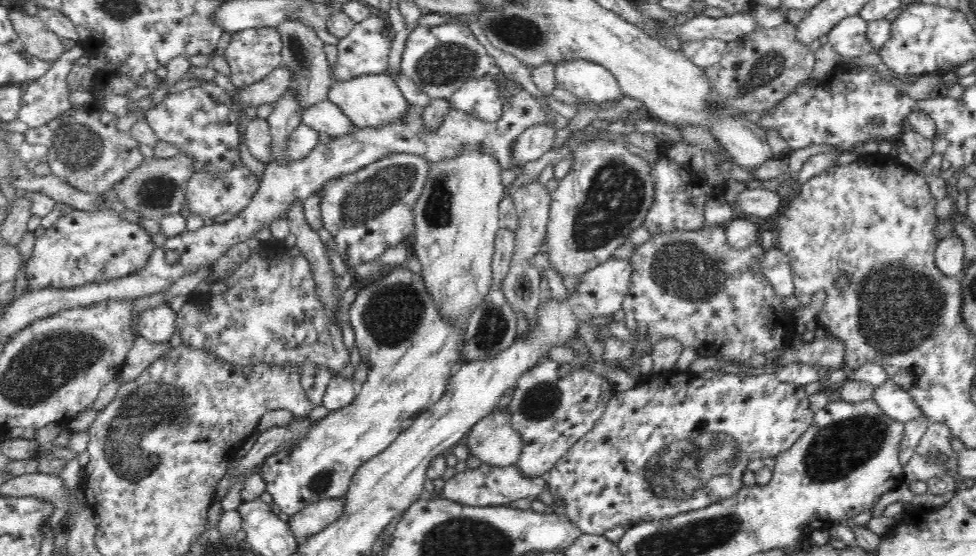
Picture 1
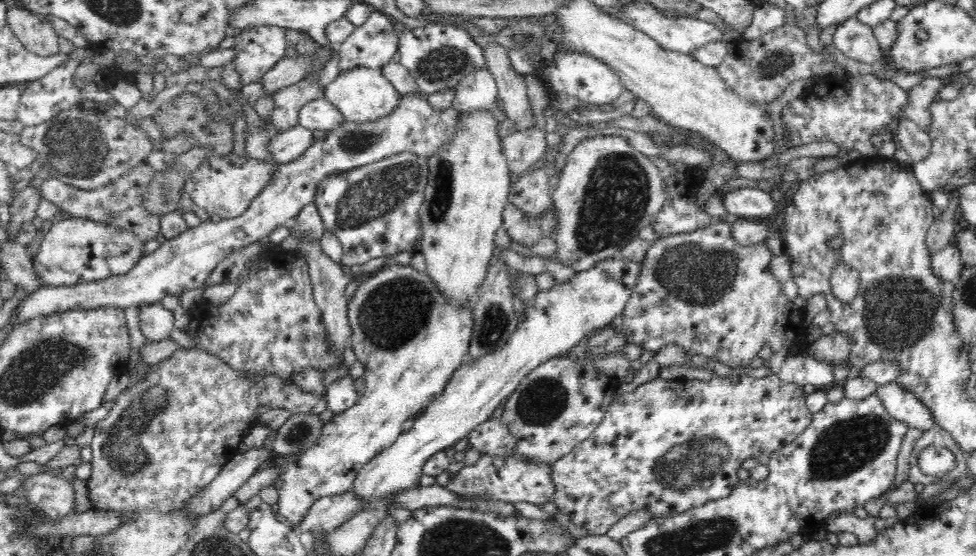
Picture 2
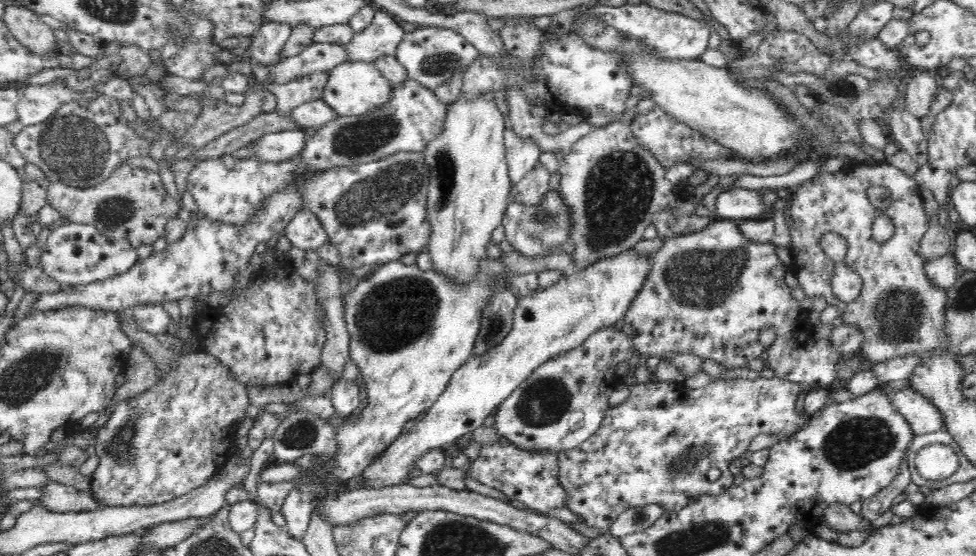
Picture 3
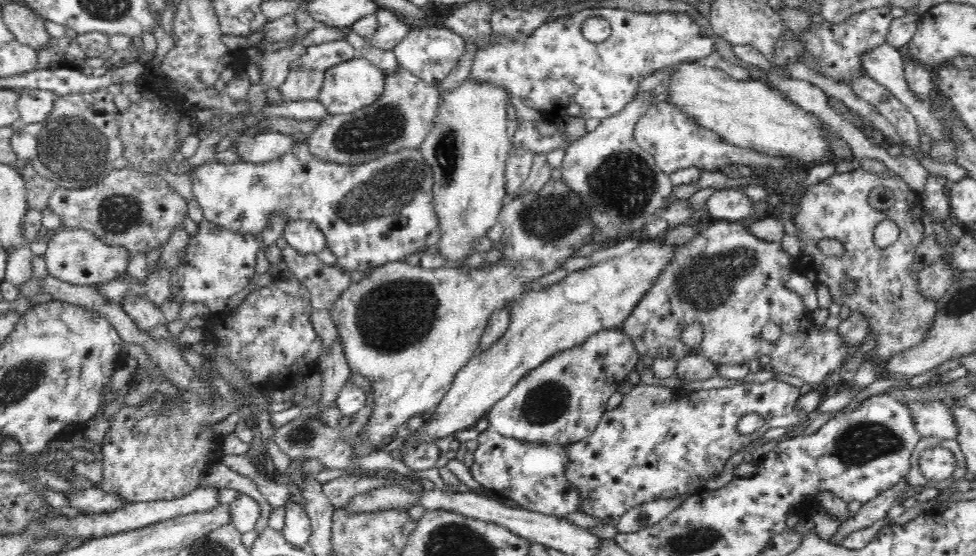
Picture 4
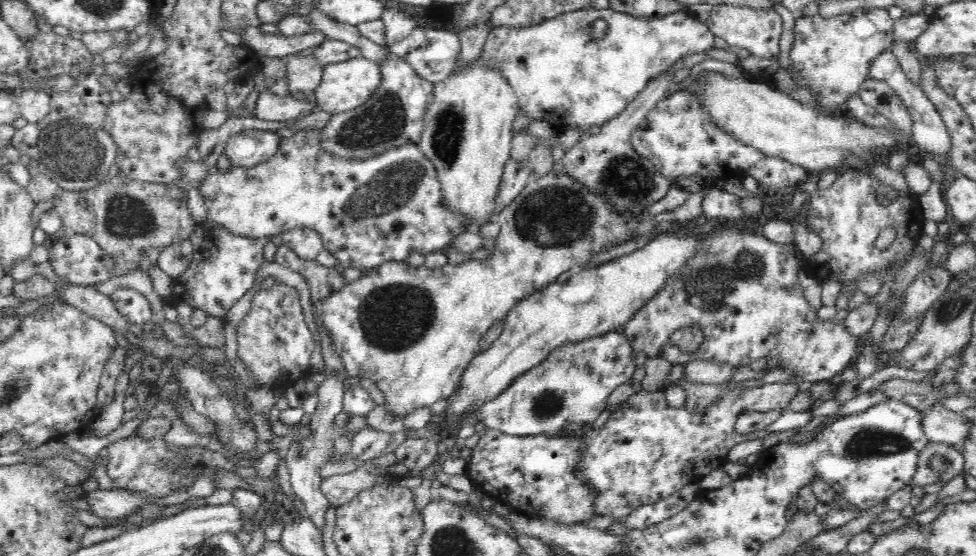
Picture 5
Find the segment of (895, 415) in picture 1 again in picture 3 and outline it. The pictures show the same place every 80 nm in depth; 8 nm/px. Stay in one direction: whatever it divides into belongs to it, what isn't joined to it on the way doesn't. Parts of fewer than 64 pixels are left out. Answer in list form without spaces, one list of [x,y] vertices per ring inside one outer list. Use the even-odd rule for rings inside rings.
[[[911,387],[898,390],[891,402],[892,407],[908,422],[914,436],[945,429],[938,409],[934,405],[930,405],[930,402]]]

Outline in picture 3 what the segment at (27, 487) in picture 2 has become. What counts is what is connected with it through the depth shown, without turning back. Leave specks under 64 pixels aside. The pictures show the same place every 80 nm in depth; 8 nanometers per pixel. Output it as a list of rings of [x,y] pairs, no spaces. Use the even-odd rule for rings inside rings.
[[[50,480],[46,486],[40,488],[40,499],[38,502],[48,512],[66,514],[66,512],[80,512],[85,510],[96,510],[99,504],[90,492],[80,492],[72,486]]]

